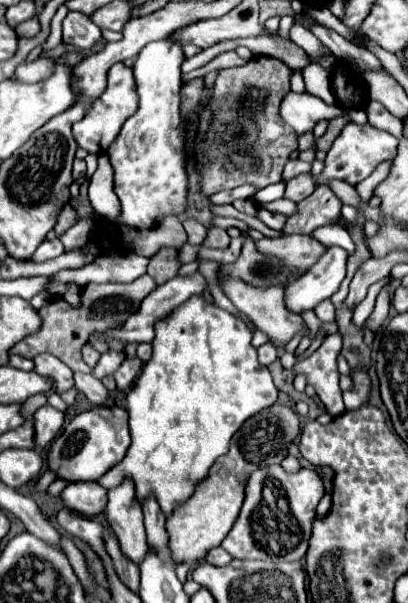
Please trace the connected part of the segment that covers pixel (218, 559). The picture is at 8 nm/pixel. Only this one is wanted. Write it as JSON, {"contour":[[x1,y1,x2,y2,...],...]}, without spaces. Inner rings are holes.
{"contour":[[213,547,213,549,205,555,205,561,211,563,211,565,229,565,231,559,233,559,233,557,231,557,223,547]]}

